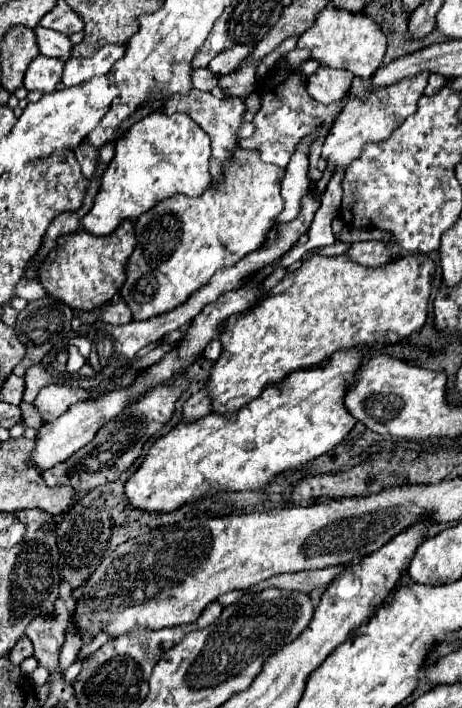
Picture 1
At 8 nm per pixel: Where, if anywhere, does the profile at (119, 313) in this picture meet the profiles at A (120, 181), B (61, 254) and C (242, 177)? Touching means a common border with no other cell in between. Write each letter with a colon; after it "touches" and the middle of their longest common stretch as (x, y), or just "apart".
A: apart
B: touches (110, 301)
C: touches (128, 306)

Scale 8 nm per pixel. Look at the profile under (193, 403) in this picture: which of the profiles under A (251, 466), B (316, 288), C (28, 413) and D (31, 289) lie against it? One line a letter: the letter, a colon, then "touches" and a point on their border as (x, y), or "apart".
A: touches (198, 418)
B: touches (210, 398)
C: apart
D: apart

